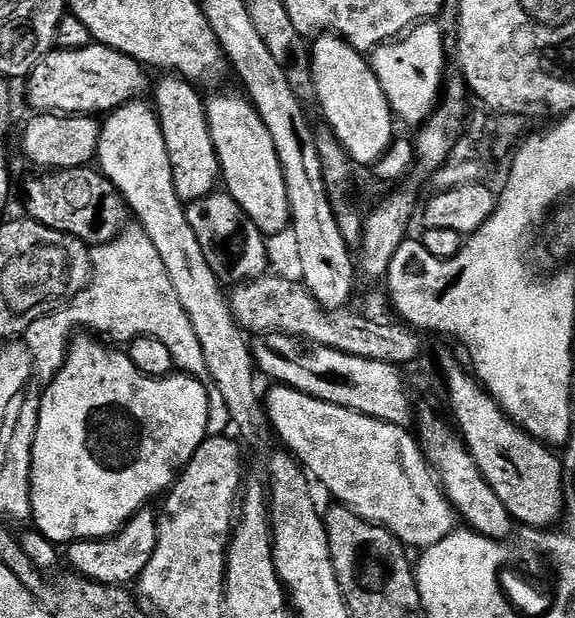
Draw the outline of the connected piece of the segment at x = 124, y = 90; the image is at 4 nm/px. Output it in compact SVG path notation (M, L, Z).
M88 44L89 46L81 46L78 50L61 50L62 48L54 48L40 58L35 63L33 69L27 75L27 83L29 82L29 102L37 112L60 112L66 116L70 114L87 114L96 115L96 110L105 110L104 112L112 112L118 106L124 106L125 103L131 102L142 97L141 94L145 89L150 89L151 78L147 75L146 67L140 62L136 62L131 56L127 56L118 50L112 50L100 44Z

